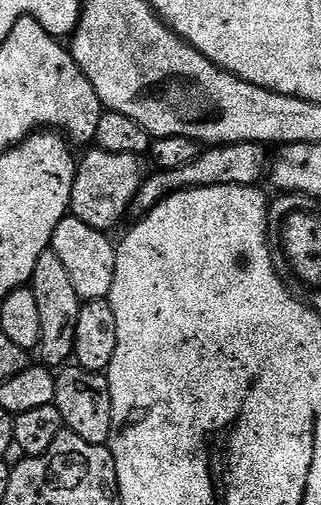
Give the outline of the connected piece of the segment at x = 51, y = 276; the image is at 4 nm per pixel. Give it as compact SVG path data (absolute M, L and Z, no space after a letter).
M53 250L40 254L40 262L36 262L34 277L29 282L36 294L36 310L40 310L40 342L36 349L43 365L51 370L61 369L71 363L74 355L74 339L76 338L76 322L80 318L80 310L84 301L76 294L72 286L72 278L68 278L68 270L56 258Z

